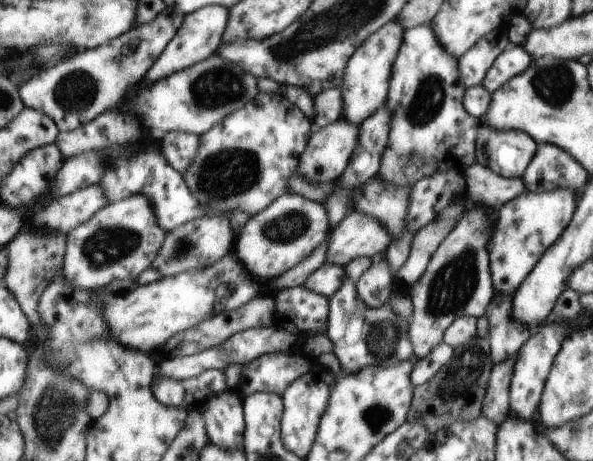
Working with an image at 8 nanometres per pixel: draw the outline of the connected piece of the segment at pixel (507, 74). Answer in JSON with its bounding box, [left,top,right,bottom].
[480,45,531,93]

